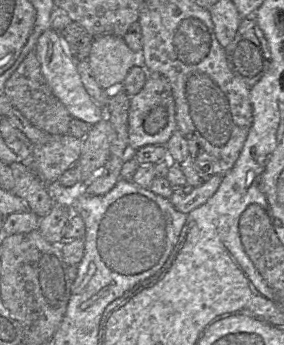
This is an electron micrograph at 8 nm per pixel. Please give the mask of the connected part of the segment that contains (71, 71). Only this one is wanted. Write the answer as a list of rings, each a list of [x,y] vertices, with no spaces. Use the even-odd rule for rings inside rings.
[[[50,28],[38,38],[35,52],[41,65],[42,74],[47,80],[53,93],[66,106],[73,118],[78,118],[91,126],[107,117],[106,107],[98,105],[85,89],[75,62],[69,55],[59,32]]]

